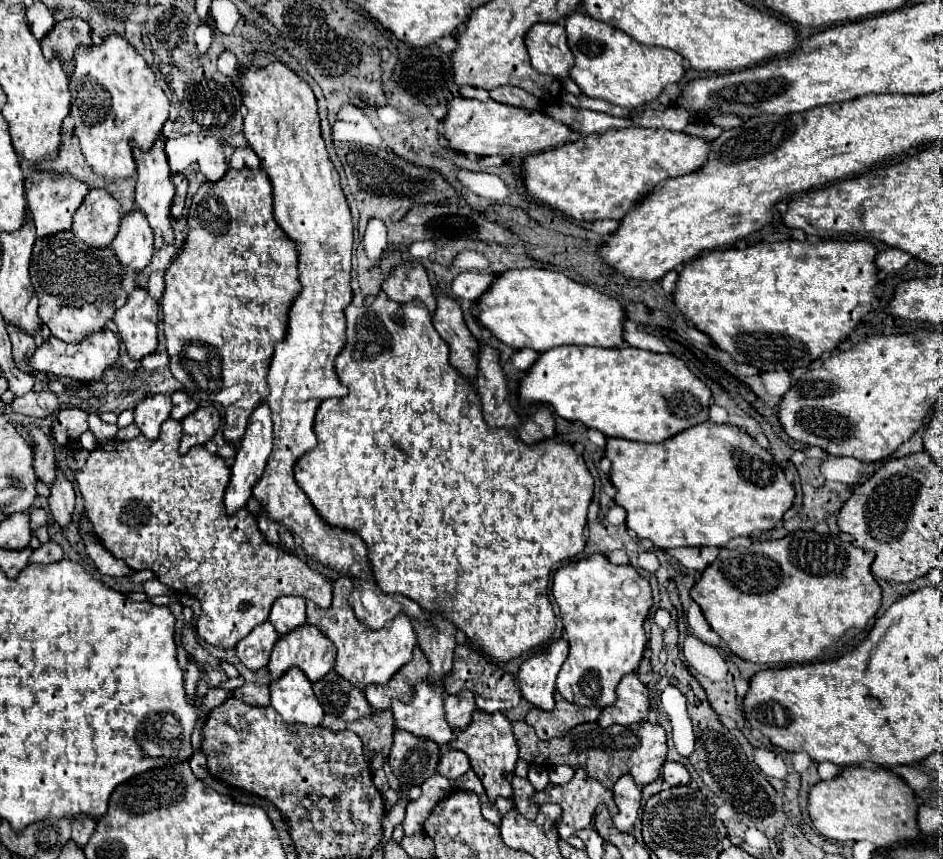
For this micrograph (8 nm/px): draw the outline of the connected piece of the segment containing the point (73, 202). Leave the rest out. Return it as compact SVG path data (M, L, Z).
M34 170L24 182L24 190L26 190L28 210L32 212L32 218L36 224L36 234L48 236L60 230L70 230L72 216L78 210L78 206L84 202L84 196L90 192L90 186L86 182L76 180L70 174L60 174L60 180L58 180L58 172L56 176L50 176L50 172Z

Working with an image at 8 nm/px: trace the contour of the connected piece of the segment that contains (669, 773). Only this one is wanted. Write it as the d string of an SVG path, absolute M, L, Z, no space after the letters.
M666 762L662 766L662 778L668 786L678 786L678 784L688 784L690 782L690 772L686 770L684 764L680 762Z

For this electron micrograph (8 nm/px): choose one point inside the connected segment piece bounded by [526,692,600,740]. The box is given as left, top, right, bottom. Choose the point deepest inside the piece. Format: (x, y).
(565, 716)

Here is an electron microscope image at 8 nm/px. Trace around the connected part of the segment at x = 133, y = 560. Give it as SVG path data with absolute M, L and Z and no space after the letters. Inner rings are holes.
M168 418L162 424L158 440L138 436L134 440L110 440L98 444L86 458L86 466L74 472L78 488L84 496L84 514L94 526L100 544L116 558L124 560L132 570L154 570L158 580L176 592L190 594L202 602L198 620L198 636L212 646L232 648L246 638L258 624L268 620L272 602L280 596L294 594L304 600L314 600L320 608L332 602L332 580L314 572L306 558L296 550L284 550L266 540L256 518L248 508L228 516L224 510L224 488L228 484L228 466L220 456L214 456L206 446L194 446L188 454L178 452L182 424Z

